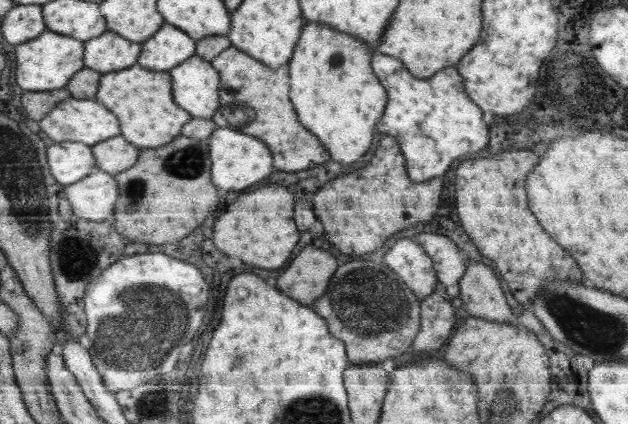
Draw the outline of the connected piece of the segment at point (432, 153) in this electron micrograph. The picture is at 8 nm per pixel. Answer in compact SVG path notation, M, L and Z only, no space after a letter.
M375 52L372 56L373 69L380 82L387 89L388 104L384 116L379 120L377 132L393 136L395 140L401 140L401 148L405 148L404 160L409 160L409 180L424 182L441 176L447 172L447 168L453 164L455 158L461 156L479 156L479 152L487 146L489 134L483 120L483 112L479 106L475 106L463 88L463 78L457 74L457 68L445 68L445 72L436 72L431 78L413 78L401 60Z

